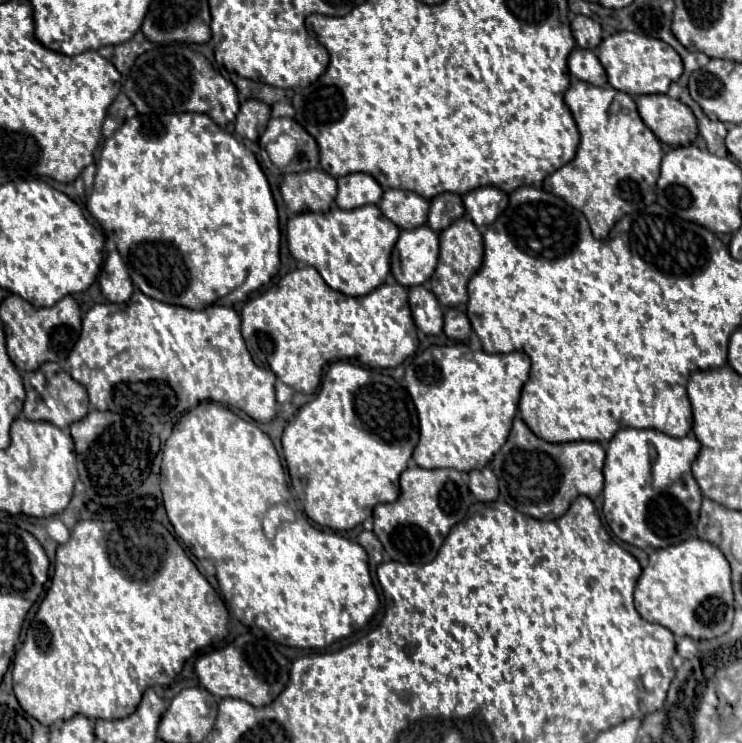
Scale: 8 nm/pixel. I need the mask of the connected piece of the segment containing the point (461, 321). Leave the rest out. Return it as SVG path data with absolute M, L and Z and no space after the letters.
M450 307L444 313L444 333L450 339L456 341L466 341L470 335L470 321L466 317L466 313L458 307Z

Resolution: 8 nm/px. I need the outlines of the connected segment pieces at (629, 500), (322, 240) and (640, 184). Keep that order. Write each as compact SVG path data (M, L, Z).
M620 429L608 443L606 461L604 461L604 507L602 513L612 533L636 547L670 547L682 543L696 535L698 511L702 503L702 493L692 477L690 465L700 451L700 443L694 435L670 437L656 429Z
M364 205L350 211L332 207L328 213L298 213L288 219L286 233L294 259L312 265L334 291L362 297L386 281L390 273L390 251L400 229L376 205Z
M572 79L564 93L564 103L578 125L580 145L570 163L544 179L542 189L582 211L594 237L604 239L620 217L656 201L656 179L660 177L664 153L656 135L640 119L636 103L628 93L616 91L610 85L596 87Z

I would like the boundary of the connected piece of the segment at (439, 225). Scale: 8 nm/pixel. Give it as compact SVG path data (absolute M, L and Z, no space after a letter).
M440 193L440 195L432 197L432 201L430 201L428 227L432 227L432 231L440 233L452 221L456 221L456 219L460 219L464 215L466 215L466 211L464 211L460 195L456 195L456 193Z

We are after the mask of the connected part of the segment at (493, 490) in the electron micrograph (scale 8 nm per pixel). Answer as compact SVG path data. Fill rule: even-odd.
M490 467L474 469L468 473L468 487L478 501L494 501L498 497L498 481Z

